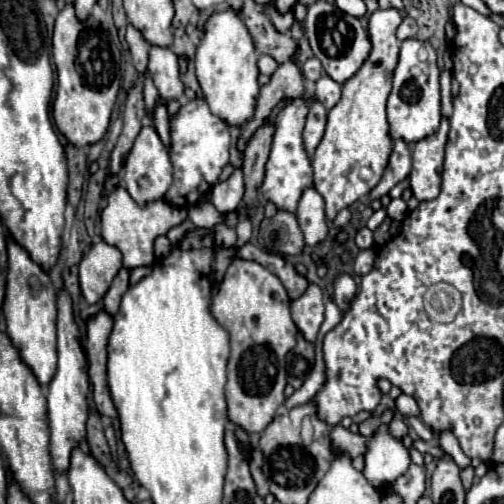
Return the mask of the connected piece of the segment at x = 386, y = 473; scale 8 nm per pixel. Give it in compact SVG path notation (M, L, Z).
M380 424L368 438L364 454L362 474L366 476L370 486L384 494L402 474L408 472L410 464L410 452L402 444L402 440L390 434L388 424Z

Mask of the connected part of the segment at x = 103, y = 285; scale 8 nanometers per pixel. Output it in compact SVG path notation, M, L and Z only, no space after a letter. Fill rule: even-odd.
M100 242L80 262L80 286L88 304L98 304L118 270L122 268L122 254L118 248Z

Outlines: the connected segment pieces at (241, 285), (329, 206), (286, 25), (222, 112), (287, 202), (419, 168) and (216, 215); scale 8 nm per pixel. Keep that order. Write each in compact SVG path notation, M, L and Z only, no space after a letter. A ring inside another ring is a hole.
M234 258L218 294L212 298L214 318L230 334L226 402L228 418L242 430L262 432L284 402L286 354L296 346L296 326L290 318L290 298L276 274L258 262Z
M396 8L376 10L368 22L368 38L372 44L370 56L362 64L362 68L344 82L340 102L328 112L328 124L322 142L316 148L312 158L314 168L314 188L322 194L326 202L326 220L334 220L336 214L366 196L380 180L388 156L390 156L390 132L386 118L386 100L392 90L392 74L398 64L400 40L396 38L396 30L402 22L402 12ZM368 166L372 170L370 180L360 178L360 168Z
M274 4L268 6L268 18L270 18L270 22L276 26L278 32L286 32L286 30L290 30L290 26L292 26L292 22L294 22L294 14L292 14L292 10L290 10L288 14L278 14L276 8L274 8Z
M228 8L224 12L214 12L206 20L204 36L196 48L196 76L210 110L228 124L242 126L254 112L254 102L260 90L256 60L254 42L240 12Z
M292 98L274 118L274 138L272 138L272 152L266 164L266 178L262 184L262 196L274 202L280 210L296 212L298 200L306 188L312 186L312 170L310 158L304 150L302 130L308 116L308 104L302 98Z
M442 118L438 134L434 138L426 138L414 146L414 162L410 172L410 188L412 194L422 200L434 200L440 194L442 182L442 166L444 166L444 146L448 138L450 122Z
M196 204L190 208L188 218L198 227L211 229L220 222L220 212L212 204Z

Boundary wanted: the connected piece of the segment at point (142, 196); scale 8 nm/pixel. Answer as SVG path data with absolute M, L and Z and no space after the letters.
M144 126L126 158L126 164L124 164L124 184L126 184L126 190L130 192L130 196L140 204L144 206L146 202L152 202L152 200L160 200L166 190L170 188L170 182L172 182L172 164L170 164L170 156L158 136L158 132L154 130L154 126Z

